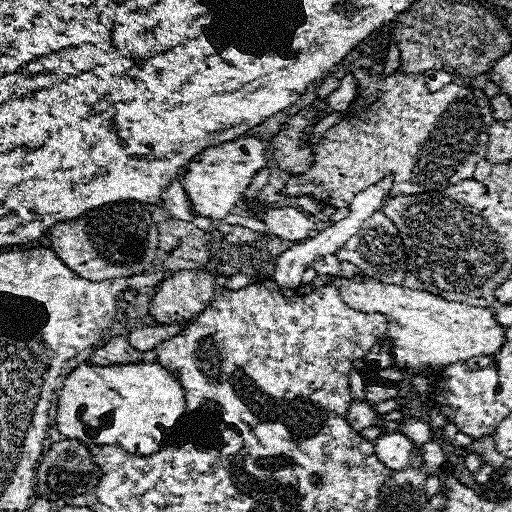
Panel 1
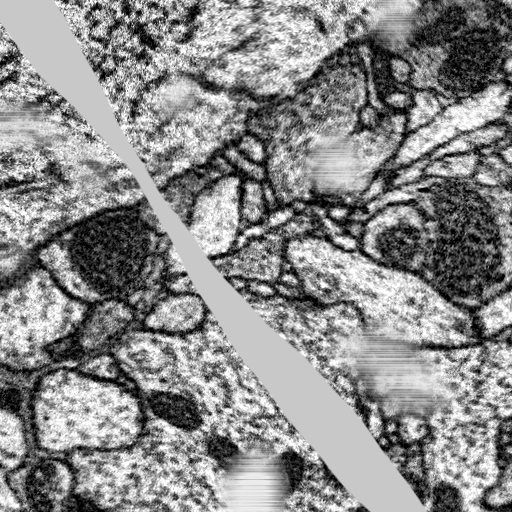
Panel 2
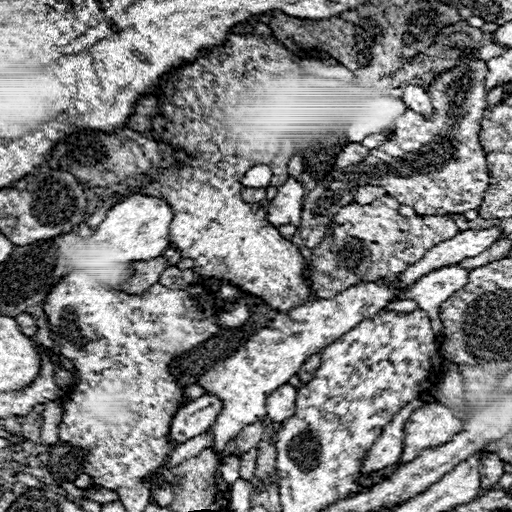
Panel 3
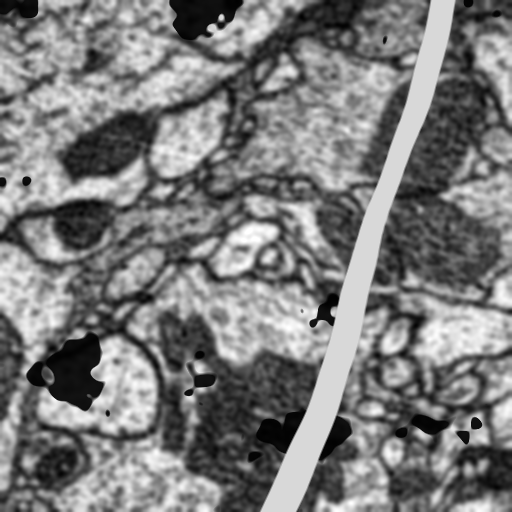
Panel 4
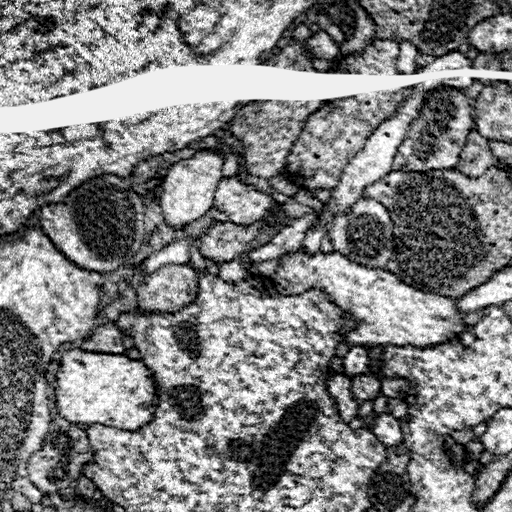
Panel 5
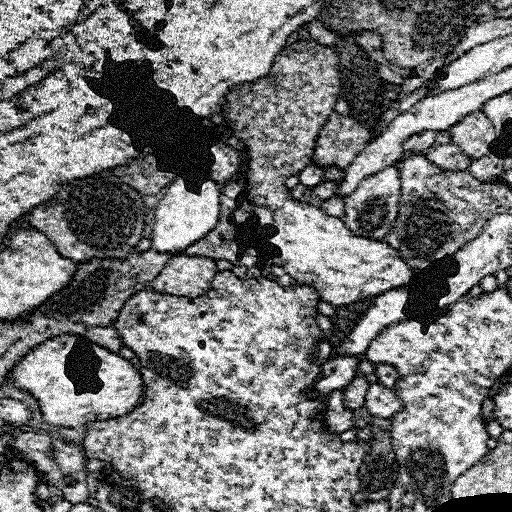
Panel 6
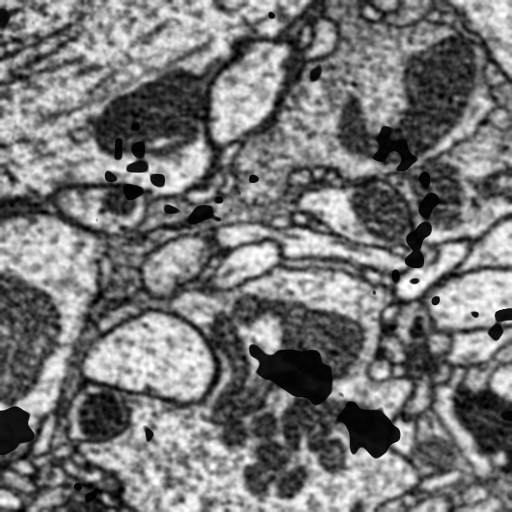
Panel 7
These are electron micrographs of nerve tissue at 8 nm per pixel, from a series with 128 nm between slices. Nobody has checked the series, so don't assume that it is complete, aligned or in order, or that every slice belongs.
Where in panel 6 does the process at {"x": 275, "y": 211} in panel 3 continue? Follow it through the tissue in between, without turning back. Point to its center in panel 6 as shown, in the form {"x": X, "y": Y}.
{"x": 437, "y": 113}

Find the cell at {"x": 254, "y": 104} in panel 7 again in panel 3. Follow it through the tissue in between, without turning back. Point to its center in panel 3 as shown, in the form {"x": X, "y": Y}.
{"x": 135, "y": 229}

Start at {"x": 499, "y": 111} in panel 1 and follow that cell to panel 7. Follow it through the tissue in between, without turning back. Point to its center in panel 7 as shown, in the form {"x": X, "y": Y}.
{"x": 492, "y": 72}

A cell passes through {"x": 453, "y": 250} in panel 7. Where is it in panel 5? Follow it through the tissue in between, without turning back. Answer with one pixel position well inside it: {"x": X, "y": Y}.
{"x": 358, "y": 363}

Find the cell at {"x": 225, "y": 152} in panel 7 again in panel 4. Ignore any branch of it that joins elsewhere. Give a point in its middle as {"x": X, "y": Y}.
{"x": 161, "y": 191}

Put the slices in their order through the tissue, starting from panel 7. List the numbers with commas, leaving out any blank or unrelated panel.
7, 4, 1, 5, 2, 6, 3

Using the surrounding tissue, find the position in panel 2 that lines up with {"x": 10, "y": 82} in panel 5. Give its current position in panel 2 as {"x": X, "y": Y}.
{"x": 4, "y": 158}

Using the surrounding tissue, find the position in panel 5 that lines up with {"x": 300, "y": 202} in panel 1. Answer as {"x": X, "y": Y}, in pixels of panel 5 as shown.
{"x": 273, "y": 191}

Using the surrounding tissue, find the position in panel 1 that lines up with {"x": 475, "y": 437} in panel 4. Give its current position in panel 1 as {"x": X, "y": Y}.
{"x": 489, "y": 453}

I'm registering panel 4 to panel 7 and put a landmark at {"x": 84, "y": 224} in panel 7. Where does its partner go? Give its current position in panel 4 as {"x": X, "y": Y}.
{"x": 49, "y": 252}

